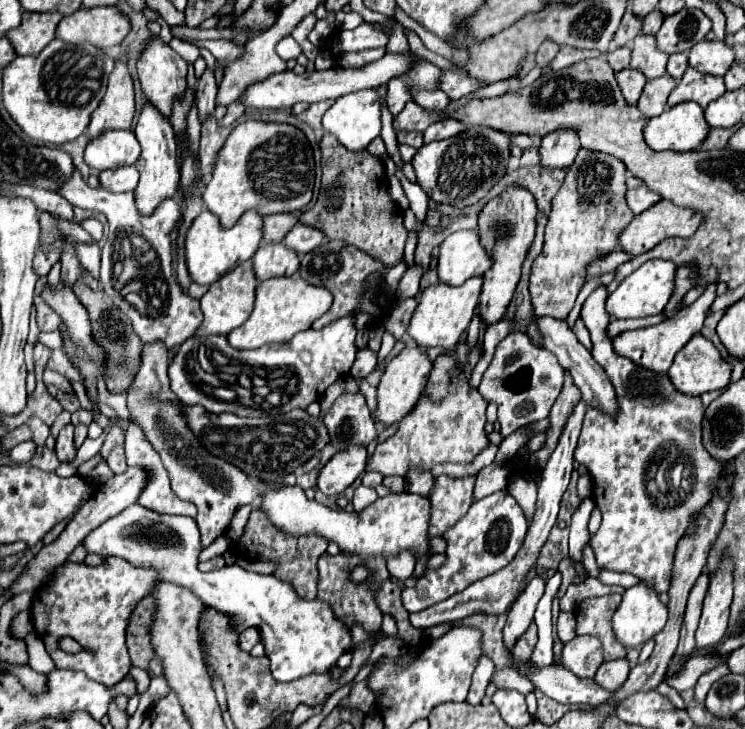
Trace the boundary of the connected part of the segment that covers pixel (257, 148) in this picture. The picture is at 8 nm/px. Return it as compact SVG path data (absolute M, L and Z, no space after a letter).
M241 122L237 124L221 150L217 152L213 178L205 186L203 202L209 212L213 212L223 228L231 228L237 218L247 210L257 210L261 216L277 214L277 212L299 212L303 210L313 196L313 180L315 180L315 164L311 146L301 130L291 124L269 124L269 122Z

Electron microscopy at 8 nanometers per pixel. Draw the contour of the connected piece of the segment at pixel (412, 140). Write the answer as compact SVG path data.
M401 132L401 134L397 134L397 140L401 144L407 144L407 146L413 146L416 149L424 144L423 134L420 132Z

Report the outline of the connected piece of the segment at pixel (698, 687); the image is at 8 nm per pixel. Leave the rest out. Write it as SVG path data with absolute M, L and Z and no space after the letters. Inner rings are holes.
M719 666L719 668L715 668L715 670L711 670L711 672L701 675L695 685L695 698L693 698L693 700L704 702L713 682L716 682L717 678L725 676L727 672L729 672L729 668L727 668L727 666Z

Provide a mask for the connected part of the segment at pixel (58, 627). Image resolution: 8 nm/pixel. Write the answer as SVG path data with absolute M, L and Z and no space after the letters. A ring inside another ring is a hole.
M115 556L105 558L105 562L97 568L91 568L87 564L73 564L73 562L65 562L63 566L59 566L53 572L53 580L47 582L45 586L41 586L31 602L31 616L33 616L35 632L41 636L55 666L65 668L65 670L85 672L87 678L97 680L105 686L113 686L113 684L117 684L117 680L123 680L123 676L129 672L129 666L131 666L127 646L125 646L127 620L129 620L129 614L135 608L135 604L151 592L151 586L155 580L157 580L157 576L153 576L153 572L149 572L145 568L143 570L135 568ZM63 636L75 638L81 644L81 652L79 654L65 654L57 646L57 640Z

